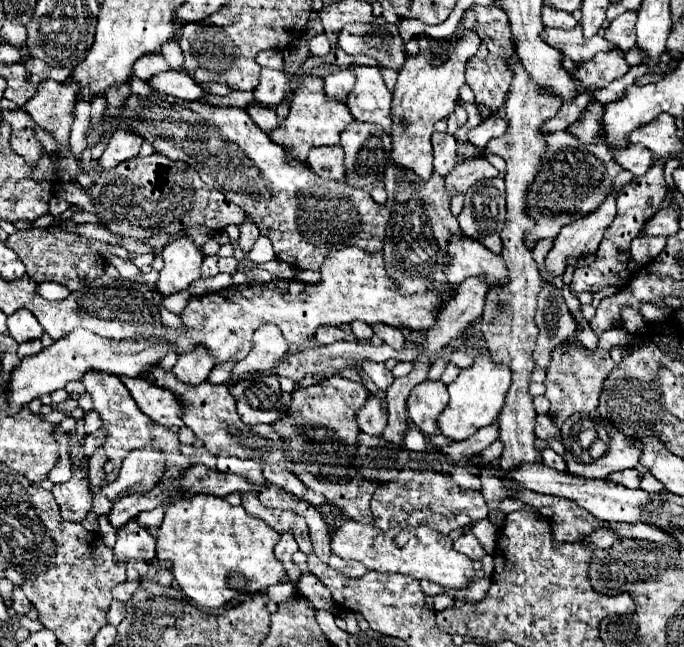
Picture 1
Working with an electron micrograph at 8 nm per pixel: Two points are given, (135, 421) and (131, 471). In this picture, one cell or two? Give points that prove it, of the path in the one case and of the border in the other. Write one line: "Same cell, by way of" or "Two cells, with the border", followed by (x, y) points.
Two cells, with the border (124, 458), (130, 452), (136, 451), (138, 448), (154, 447), (158, 450), (161, 450), (165, 454), (165, 474), (162, 479)

